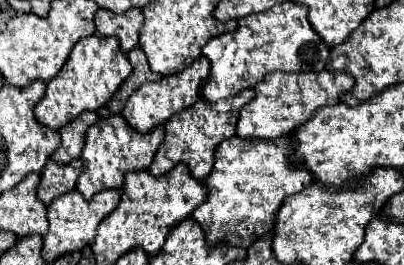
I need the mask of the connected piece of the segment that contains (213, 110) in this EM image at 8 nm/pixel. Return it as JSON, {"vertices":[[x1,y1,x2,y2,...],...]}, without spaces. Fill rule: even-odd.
{"vertices":[[241,91,235,97,217,101,217,103,207,103,205,99,199,99,195,105,175,113,167,123,165,123,165,141,161,143,161,147,155,153,153,163,149,165,149,173,159,177,163,175,167,169,173,169,177,163,185,163,189,167,189,173,193,175,193,179,197,181,205,181,205,177,211,173,213,169,213,153,215,147,223,141,235,135,235,125,239,119,239,109,249,103,249,99,253,97,253,91]]}

